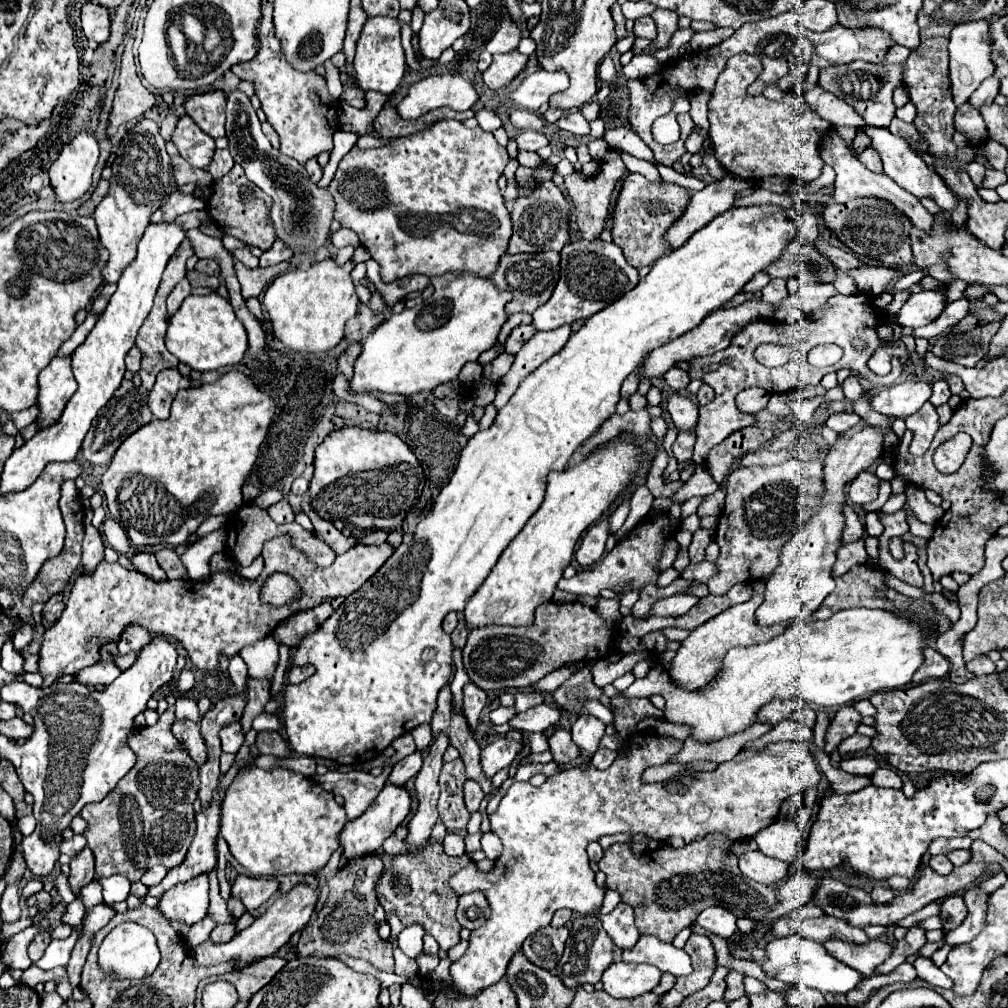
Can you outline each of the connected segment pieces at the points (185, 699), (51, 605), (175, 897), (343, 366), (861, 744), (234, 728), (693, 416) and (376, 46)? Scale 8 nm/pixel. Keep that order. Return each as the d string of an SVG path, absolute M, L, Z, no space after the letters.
M182 694L178 700L176 700L176 718L188 718L192 722L198 722L200 720L200 714L198 714L198 702L194 698L190 698L188 694Z
M58 594L58 596L50 598L50 600L46 602L44 610L46 610L46 612L52 612L56 618L60 618L60 614L62 614L62 610L64 610L64 600L62 600L62 594Z
M208 874L196 876L196 880L188 880L184 884L178 884L176 888L170 888L160 898L160 912L166 918L176 918L186 924L196 924L206 916L208 910Z
M350 344L342 354L340 354L340 358L338 358L338 370L340 372L344 372L344 376L350 380L352 378L352 368L354 368L354 360L356 360L356 356L360 354L360 344Z
M854 734L854 736L846 738L846 740L842 740L840 746L838 746L838 750L840 750L840 754L858 752L858 750L866 750L866 748L870 746L870 742L872 742L872 740L866 738L866 736L862 736L862 734Z
M232 722L230 726L220 730L220 740L222 740L222 752L236 754L240 746L244 744L244 732L240 728L240 722Z
M678 392L668 396L668 412L670 412L676 428L690 430L698 422L698 406L690 398L686 398Z
M376 16L376 18L368 18L360 40L356 42L356 56L354 56L354 72L356 72L356 80L358 86L364 90L376 90L380 94L392 94L406 70L406 60L404 60L404 50L400 44L400 24L394 18L384 18L384 16Z

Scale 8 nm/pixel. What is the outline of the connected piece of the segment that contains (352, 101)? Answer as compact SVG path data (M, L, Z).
M344 86L344 92L340 96L340 102L346 102L354 108L364 108L364 92L356 86Z

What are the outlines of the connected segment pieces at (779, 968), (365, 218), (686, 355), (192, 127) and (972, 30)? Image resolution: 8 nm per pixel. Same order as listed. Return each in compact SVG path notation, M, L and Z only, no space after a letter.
M788 936L788 938L772 938L766 946L768 960L762 964L764 972L776 980L782 980L786 984L802 984L808 988L816 988L820 992L842 992L846 994L852 990L860 980L860 972L854 968L848 968L848 964L834 960L834 956L814 940L806 940L802 936Z
M442 120L436 122L434 126L430 126L424 132L418 134L410 134L404 138L396 138L390 144L382 146L382 148L368 148L368 150L360 150L360 148L352 148L338 164L338 172L334 176L334 180L330 182L328 190L332 192L334 200L336 200L336 210L334 210L334 220L338 220L344 228L350 228L358 234L362 246L370 252L370 256L380 264L380 278L382 282L392 282L404 276L414 276L414 274L424 274L430 278L436 276L444 276L448 272L472 272L476 276L492 276L492 272L496 270L500 258L506 254L508 248L508 240L512 236L512 224L510 224L510 212L504 206L502 200L502 192L496 186L498 178L502 176L504 168L508 164L508 152L504 146L500 146L494 138L492 132L486 132L482 128L466 128L462 122L458 120Z
M748 300L740 306L732 306L732 308L718 308L716 312L708 314L696 328L688 330L684 336L678 336L676 340L668 342L666 346L658 348L656 352L650 352L652 356L648 356L648 360L644 360L642 364L642 372L640 372L640 380L652 380L652 378L660 378L664 372L668 372L668 368L674 368L678 362L690 362L692 358L698 356L710 356L718 350L724 350L730 344L730 338L744 328L744 324L750 324L754 320L770 320L774 316L774 306L766 304L764 300Z
M182 116L172 134L172 142L180 150L180 156L186 158L195 168L207 168L214 156L214 138L202 132L190 116Z
M976 20L976 22L958 24L958 26L952 30L950 44L948 44L949 76L952 84L951 91L952 96L954 96L954 104L956 104L958 108L972 96L972 92L982 84L982 80L986 80L986 78L992 76L992 72L994 72L994 64L990 62L988 26L990 26L990 22L986 22L986 20Z

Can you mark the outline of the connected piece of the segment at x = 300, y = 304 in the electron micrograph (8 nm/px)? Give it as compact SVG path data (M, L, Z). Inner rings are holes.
M324 260L324 262L316 262L308 268L296 268L296 270L280 274L270 284L270 288L266 290L264 300L262 300L262 306L268 312L268 320L270 320L274 338L278 338L290 350L312 352L312 354L328 352L330 348L340 344L340 340L344 338L344 326L356 314L356 308L358 308L358 296L356 296L352 278L350 278L352 268L354 268L352 260L346 262L344 266L338 266L334 260Z

